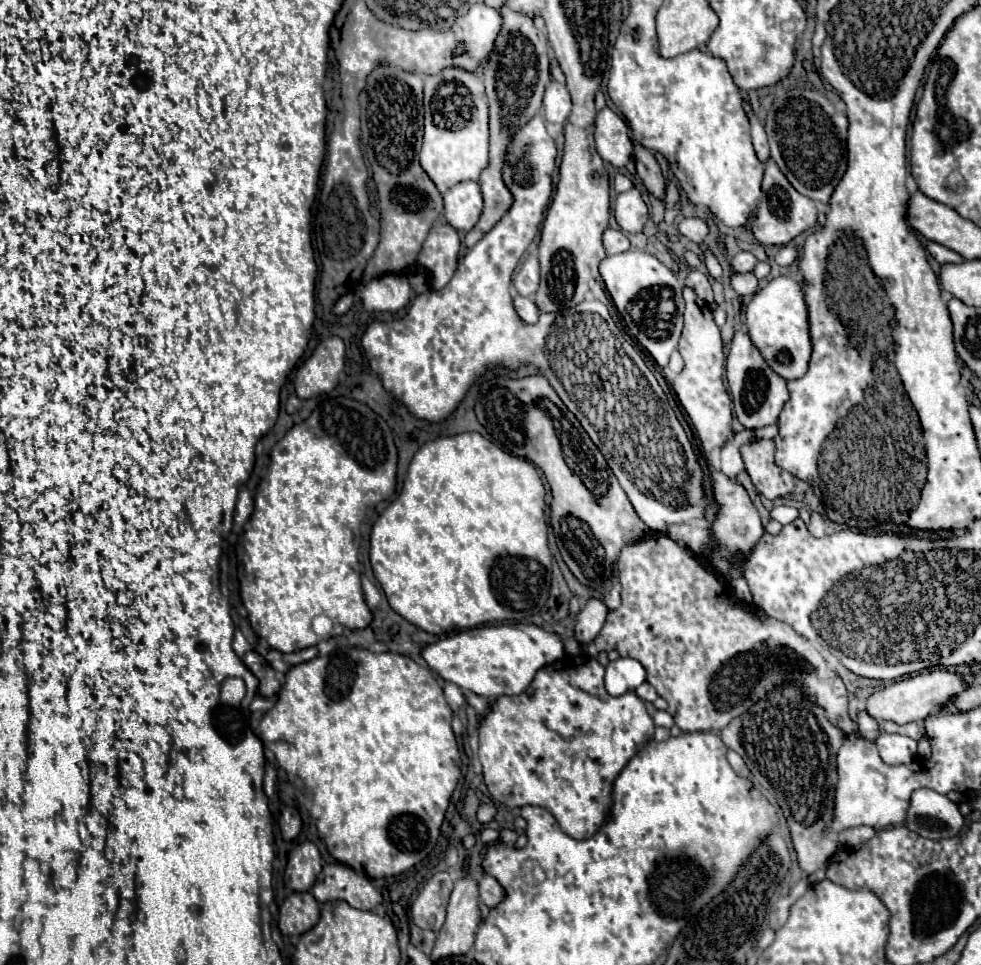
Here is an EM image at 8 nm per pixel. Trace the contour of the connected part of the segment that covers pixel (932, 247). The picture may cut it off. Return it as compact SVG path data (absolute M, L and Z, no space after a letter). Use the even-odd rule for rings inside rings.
M928 242L926 250L928 250L930 256L932 256L936 262L940 262L940 264L946 264L946 262L962 262L962 256L960 256L958 252L950 250L950 248L946 248L946 246L938 244L938 242Z

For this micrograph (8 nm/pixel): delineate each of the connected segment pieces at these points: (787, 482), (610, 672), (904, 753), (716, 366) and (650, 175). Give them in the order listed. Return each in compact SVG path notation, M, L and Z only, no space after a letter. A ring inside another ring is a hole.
M756 440L740 448L746 472L752 478L756 490L774 500L784 498L794 488L794 476L774 464L774 442L772 440Z
M618 658L606 666L604 684L610 696L622 696L636 690L642 682L646 682L646 670L632 658Z
M880 734L876 740L880 758L890 766L910 764L918 754L918 742L904 734Z
M684 286L684 330L678 342L678 352L684 358L684 368L676 376L672 388L686 410L692 428L696 430L702 450L710 454L714 448L722 448L724 440L732 436L732 400L724 388L724 344L720 336L720 328L712 318L710 306L688 286Z
M634 142L634 162L636 162L636 172L646 184L648 192L660 200L664 200L664 178L660 172L660 166L650 150L646 150L642 144Z

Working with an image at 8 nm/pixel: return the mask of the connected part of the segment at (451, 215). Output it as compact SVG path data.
M460 182L444 194L444 218L458 232L470 232L482 214L478 182Z

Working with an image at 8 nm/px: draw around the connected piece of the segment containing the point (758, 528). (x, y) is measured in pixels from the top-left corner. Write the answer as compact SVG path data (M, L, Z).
M714 470L711 472L712 484L714 487L714 500L720 506L714 522L711 524L711 534L715 541L715 547L705 555L712 560L714 566L721 571L723 575L730 576L730 580L736 580L743 576L743 570L736 568L732 562L748 557L753 547L756 545L756 540L760 540L760 536L764 534L760 516L756 512L756 508L752 506L746 490L734 482L728 480L722 472Z

